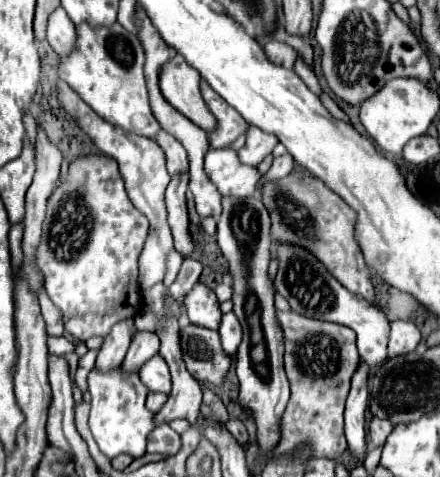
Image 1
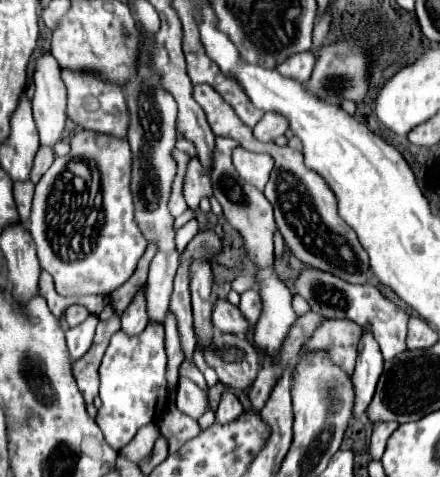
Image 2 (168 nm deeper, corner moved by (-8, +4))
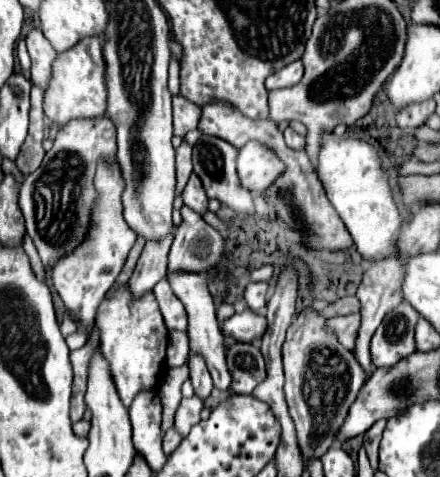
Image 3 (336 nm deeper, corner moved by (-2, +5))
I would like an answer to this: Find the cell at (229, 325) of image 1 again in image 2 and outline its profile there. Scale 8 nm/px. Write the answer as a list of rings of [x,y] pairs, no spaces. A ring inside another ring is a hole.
[[[250,289],[250,291],[244,291],[240,295],[240,311],[244,313],[244,317],[250,321],[250,325],[254,325],[260,317],[260,293],[256,293],[256,289]]]

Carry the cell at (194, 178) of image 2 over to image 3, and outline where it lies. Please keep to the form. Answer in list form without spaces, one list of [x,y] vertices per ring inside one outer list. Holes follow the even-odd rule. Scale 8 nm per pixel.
[[[192,172],[190,174],[190,180],[182,192],[182,200],[188,208],[192,208],[194,212],[198,214],[204,214],[208,210],[208,198],[206,198],[206,192],[202,188],[202,182],[198,180],[198,176]]]

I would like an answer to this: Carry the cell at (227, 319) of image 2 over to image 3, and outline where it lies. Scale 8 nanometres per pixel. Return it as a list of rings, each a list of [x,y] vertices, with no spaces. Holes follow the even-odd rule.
[[[250,310],[234,314],[232,318],[226,318],[222,322],[222,334],[238,342],[252,342],[254,338],[260,338],[264,330],[266,330],[266,318]]]

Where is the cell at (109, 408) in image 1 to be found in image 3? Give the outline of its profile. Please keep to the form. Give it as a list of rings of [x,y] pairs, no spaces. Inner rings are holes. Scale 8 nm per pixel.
[[[126,286],[118,288],[114,298],[104,300],[102,308],[98,308],[96,324],[100,328],[100,352],[110,366],[116,392],[122,404],[130,408],[136,394],[146,388],[154,390],[152,386],[158,386],[160,376],[164,374],[168,330],[164,326],[154,294],[148,292],[142,296],[142,300],[130,300],[130,296],[126,296]]]

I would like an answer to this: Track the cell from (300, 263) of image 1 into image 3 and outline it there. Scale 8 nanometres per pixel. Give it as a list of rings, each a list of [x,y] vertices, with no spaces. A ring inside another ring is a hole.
[[[400,302],[378,326],[374,334],[374,344],[370,346],[372,364],[374,366],[390,366],[402,360],[402,356],[410,356],[416,352],[414,346],[414,326],[418,322],[418,312]]]

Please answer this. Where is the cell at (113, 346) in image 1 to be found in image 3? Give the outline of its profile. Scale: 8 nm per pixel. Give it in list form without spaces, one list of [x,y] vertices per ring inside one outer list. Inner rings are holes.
[[[166,240],[166,244],[146,244],[142,250],[142,256],[136,264],[136,270],[128,282],[130,294],[138,300],[146,292],[150,292],[156,282],[160,282],[166,276],[166,256],[172,240]]]

